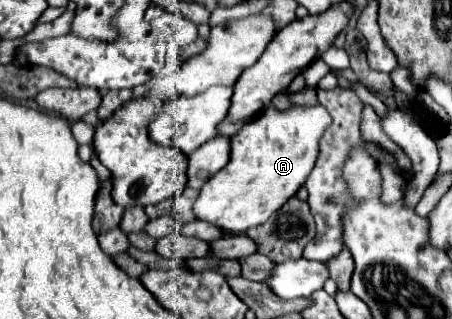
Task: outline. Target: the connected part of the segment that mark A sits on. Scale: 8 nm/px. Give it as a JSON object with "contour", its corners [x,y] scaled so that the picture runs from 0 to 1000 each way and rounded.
{"contour":[[[648,329],[639,348],[591,335],[564,379],[551,379],[511,429],[511,498],[445,586],[423,655],[431,687],[458,693],[511,737],[582,705],[679,567],[701,505],[706,436],[728,386],[732,367],[715,329],[692,342]]]}

